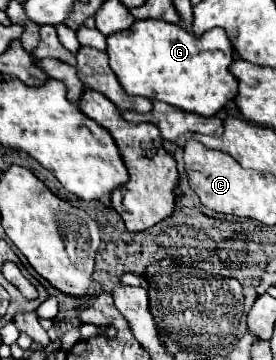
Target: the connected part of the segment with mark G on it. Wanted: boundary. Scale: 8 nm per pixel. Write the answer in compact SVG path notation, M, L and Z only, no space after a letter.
M137 20L127 32L107 36L109 66L131 96L161 100L199 116L215 116L237 96L237 80L229 72L233 44L225 30L213 28L201 36L163 20Z

